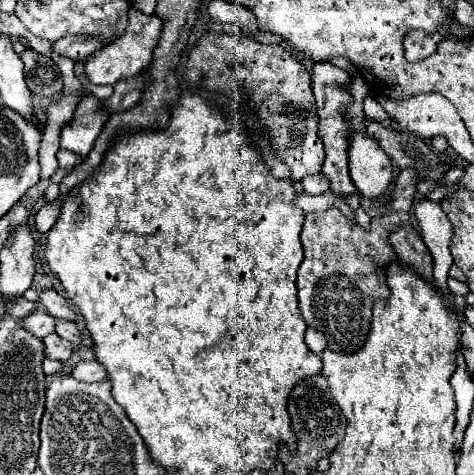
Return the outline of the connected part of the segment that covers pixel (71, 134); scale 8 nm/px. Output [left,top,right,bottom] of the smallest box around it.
[60,94,110,158]

